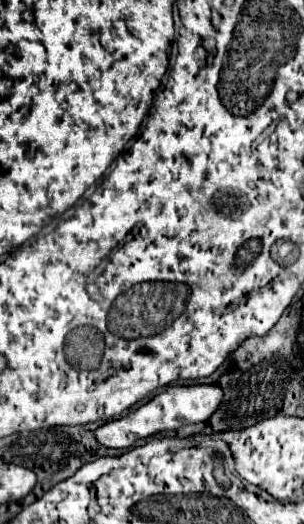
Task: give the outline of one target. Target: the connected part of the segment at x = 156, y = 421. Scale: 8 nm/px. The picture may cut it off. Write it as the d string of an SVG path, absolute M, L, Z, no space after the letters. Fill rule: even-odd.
M192 384L192 386L170 386L162 390L158 396L154 396L148 404L140 406L134 412L128 412L126 416L106 422L96 430L96 440L102 446L108 448L130 448L138 440L162 432L162 430L176 430L184 424L196 424L196 422L206 422L220 402L224 400L224 390L218 384Z

